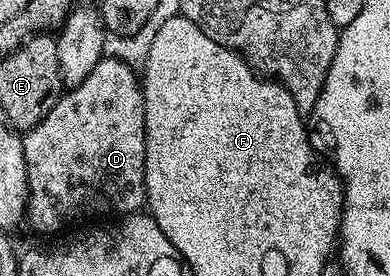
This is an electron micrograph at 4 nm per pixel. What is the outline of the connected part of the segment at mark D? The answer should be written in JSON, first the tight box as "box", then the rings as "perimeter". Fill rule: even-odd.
{"box":[23,57,145,235],"perimeter":[[[102,57],[98,61],[98,65],[94,65],[94,69],[90,69],[90,73],[84,81],[78,86],[65,90],[59,101],[54,105],[54,109],[50,109],[50,113],[46,113],[46,117],[42,117],[42,121],[38,121],[38,125],[34,125],[28,131],[23,132],[25,151],[25,167],[28,174],[28,197],[26,210],[26,223],[33,227],[36,231],[45,231],[46,234],[52,235],[55,231],[60,231],[63,227],[68,227],[71,223],[76,223],[79,219],[96,219],[99,215],[116,215],[112,217],[123,217],[126,215],[137,214],[145,206],[144,197],[144,88],[141,80],[134,72],[133,66],[123,63],[117,59],[109,59]]]}

